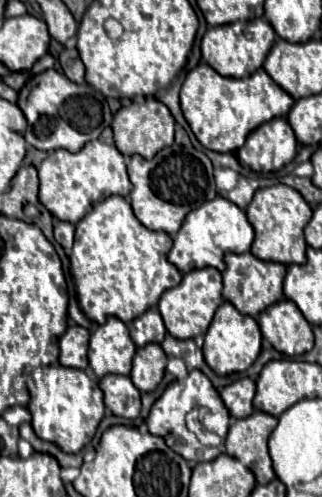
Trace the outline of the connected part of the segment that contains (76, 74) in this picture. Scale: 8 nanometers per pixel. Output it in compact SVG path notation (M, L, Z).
M68 47L64 53L60 53L60 65L62 65L62 69L70 81L84 83L84 65L78 57L76 47Z

